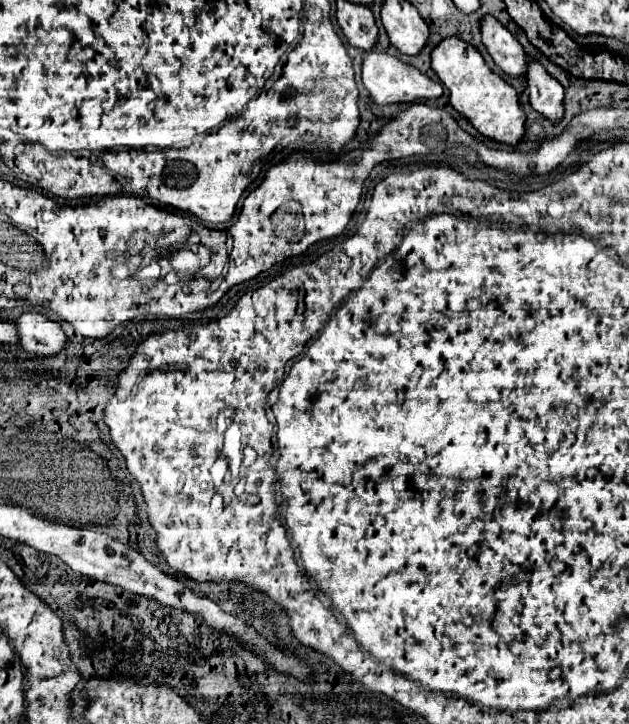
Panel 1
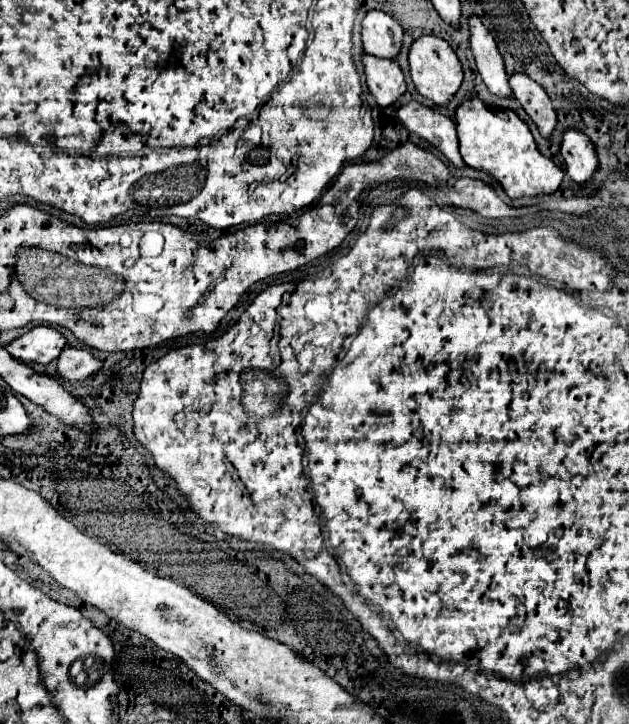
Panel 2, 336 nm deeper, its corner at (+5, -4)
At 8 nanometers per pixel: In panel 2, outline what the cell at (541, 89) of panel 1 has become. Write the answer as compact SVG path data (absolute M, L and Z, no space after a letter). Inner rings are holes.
M568 129L564 133L560 151L566 161L566 173L574 183L584 185L592 179L594 171L598 169L598 157L592 141L586 135L582 135L578 129Z

